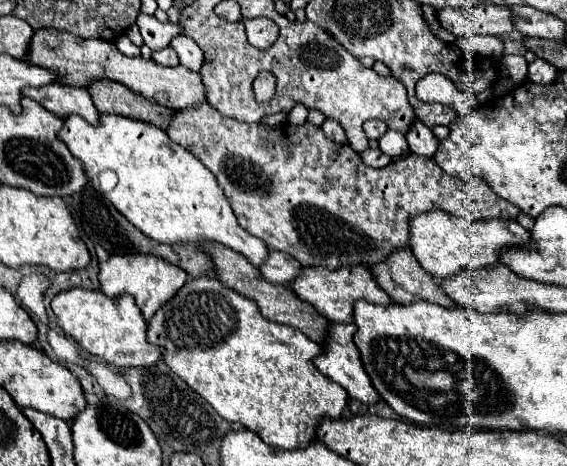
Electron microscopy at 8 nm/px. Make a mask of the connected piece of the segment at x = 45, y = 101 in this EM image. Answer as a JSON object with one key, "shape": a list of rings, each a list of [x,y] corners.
{"shape":[[[53,83],[37,89],[25,89],[23,95],[35,99],[39,105],[43,105],[47,111],[51,111],[57,117],[67,117],[71,113],[77,113],[89,123],[97,123],[99,113],[85,87],[69,87]]]}

